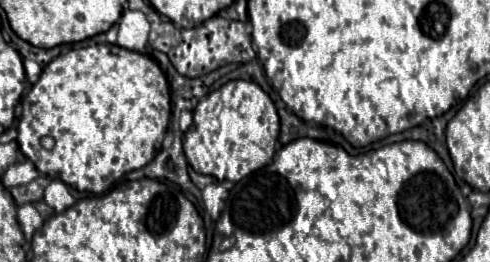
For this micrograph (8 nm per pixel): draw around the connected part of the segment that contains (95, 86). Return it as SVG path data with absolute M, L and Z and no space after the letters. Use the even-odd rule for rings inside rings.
M93 44L87 48L73 48L67 54L57 56L43 68L37 84L31 86L23 100L21 120L17 124L17 142L23 154L35 164L41 174L51 180L61 180L79 192L103 194L123 174L139 170L149 164L161 150L171 116L169 84L161 68L143 54L119 48L115 44ZM51 136L55 140L53 150L41 146L41 138Z

